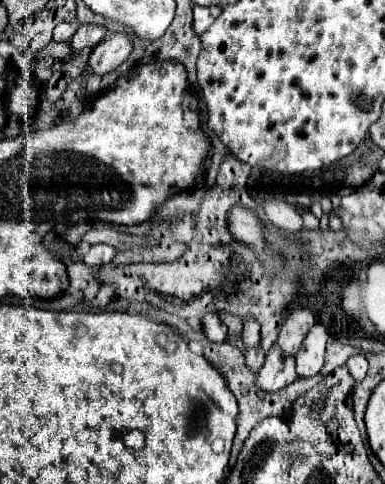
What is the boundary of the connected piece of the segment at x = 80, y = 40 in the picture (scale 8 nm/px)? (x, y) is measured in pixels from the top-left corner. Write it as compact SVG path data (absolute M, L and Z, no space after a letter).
M83 24L71 38L71 52L79 54L85 48L93 48L95 44L99 44L103 40L103 36L105 36L105 28Z

